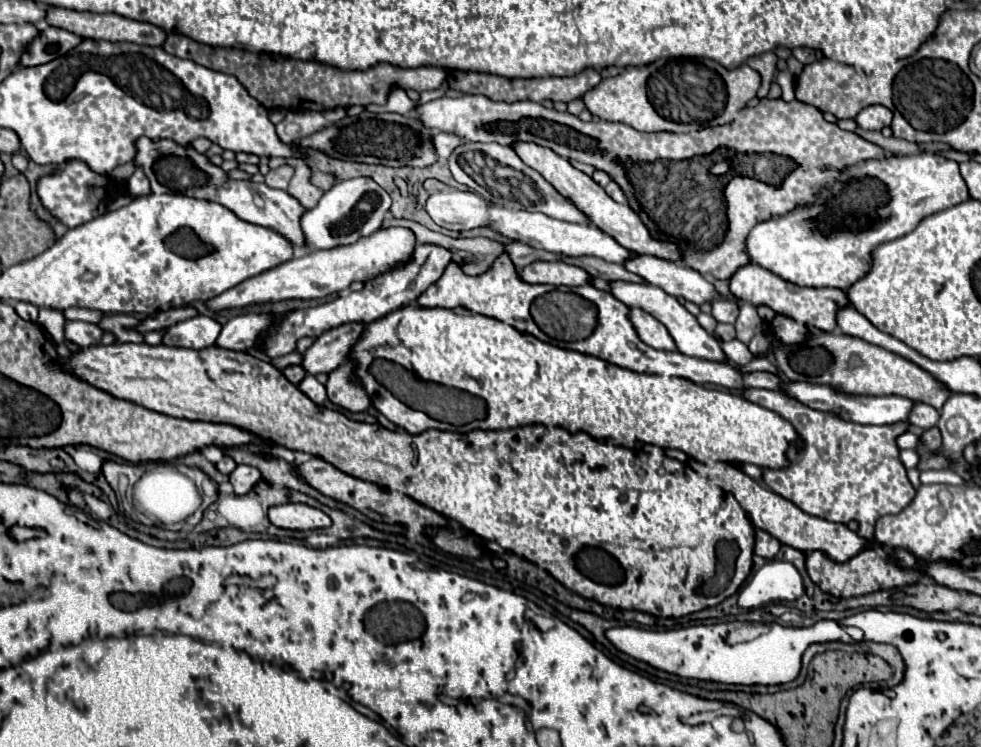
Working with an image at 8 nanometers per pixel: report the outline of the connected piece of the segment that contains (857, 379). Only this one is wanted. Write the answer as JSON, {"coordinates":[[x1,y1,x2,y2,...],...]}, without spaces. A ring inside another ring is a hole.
{"coordinates":[[808,330,808,340,796,346,786,346,774,342,774,362,788,382,810,382,830,386,836,392,852,396,886,396,898,394,914,402,924,402,940,410,948,400,950,392,934,380,926,370,914,362,884,350,880,346,868,344,864,340,854,340,846,334,830,334,822,330]]}

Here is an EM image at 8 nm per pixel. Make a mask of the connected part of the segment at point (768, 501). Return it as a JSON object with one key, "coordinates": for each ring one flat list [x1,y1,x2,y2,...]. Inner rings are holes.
{"coordinates":[[730,466,730,492,744,506,744,510,748,512,748,518,754,524,754,528,766,530,768,534,778,538,782,544,792,546,796,550,802,550,802,552,822,550,832,560,846,562,848,558,856,556,862,548,868,546,868,540,860,538,848,526,836,524,836,522,830,522,830,520,822,520,822,518,816,518,816,516,810,516,810,514,802,512,794,502,778,496,776,492,772,492,768,488,762,488,756,480,752,480,750,476,746,476,740,470,734,470,732,466]]}

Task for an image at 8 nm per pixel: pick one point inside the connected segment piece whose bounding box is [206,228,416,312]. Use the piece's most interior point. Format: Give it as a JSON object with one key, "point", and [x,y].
{"point":[322,272]}

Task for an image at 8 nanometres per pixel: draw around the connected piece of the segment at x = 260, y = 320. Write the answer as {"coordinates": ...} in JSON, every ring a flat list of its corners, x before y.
{"coordinates":[[242,314,232,320,228,320,222,326,222,332,216,340,216,346,226,350,250,350,256,346,260,332,270,328,270,324,276,320,276,316,266,314]]}

